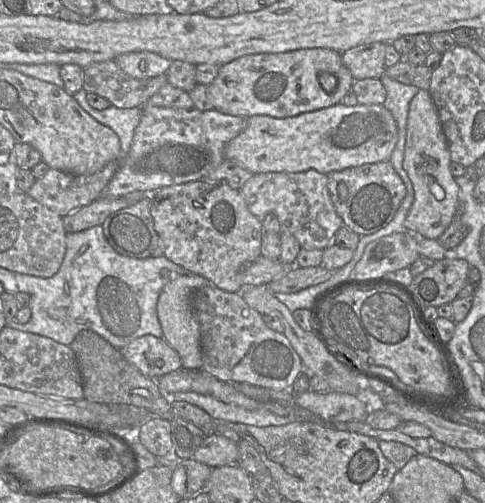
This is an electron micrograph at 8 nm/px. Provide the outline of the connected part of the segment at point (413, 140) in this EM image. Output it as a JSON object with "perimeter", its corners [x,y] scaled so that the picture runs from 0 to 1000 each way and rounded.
{"perimeter":[[[866,177],[843,209],[831,334],[843,350],[854,398],[835,433],[841,461],[901,475],[946,421],[946,370],[928,342],[928,300],[901,215],[882,179]]]}

